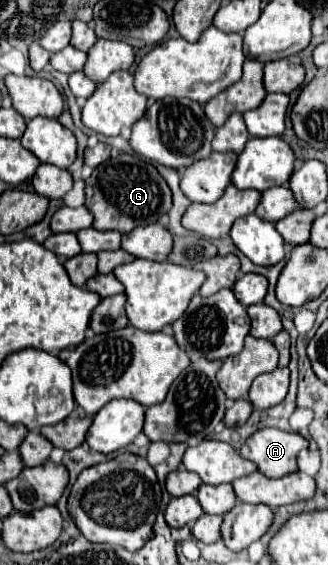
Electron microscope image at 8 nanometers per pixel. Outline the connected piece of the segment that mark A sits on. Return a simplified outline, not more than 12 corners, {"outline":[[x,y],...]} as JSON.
{"outline":[[261,429],[241,455],[271,479],[297,471],[309,441],[299,433]]}

